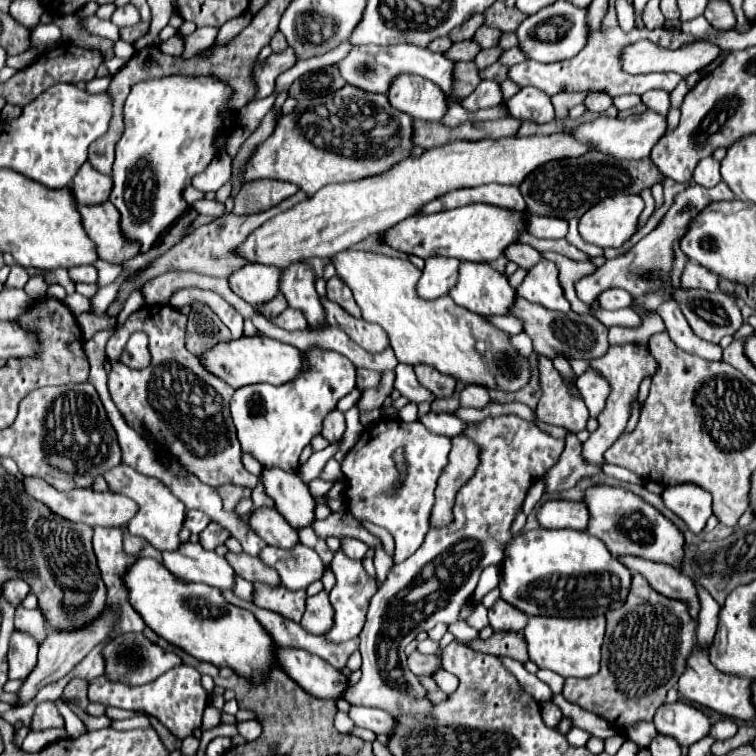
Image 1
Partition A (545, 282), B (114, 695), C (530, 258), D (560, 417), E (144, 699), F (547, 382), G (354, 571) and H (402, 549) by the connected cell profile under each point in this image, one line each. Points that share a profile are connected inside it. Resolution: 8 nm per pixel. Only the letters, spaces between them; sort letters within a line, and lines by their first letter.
A
B E
C
D F
G
H

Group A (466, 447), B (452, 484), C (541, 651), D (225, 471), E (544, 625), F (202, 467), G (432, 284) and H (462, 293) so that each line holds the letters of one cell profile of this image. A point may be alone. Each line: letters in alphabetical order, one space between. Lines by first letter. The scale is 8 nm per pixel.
A B
C E
D F
G
H

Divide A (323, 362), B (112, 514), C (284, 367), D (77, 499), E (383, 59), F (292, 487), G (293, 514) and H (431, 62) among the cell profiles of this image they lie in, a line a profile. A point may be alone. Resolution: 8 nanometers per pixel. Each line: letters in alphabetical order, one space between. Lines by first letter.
A
B D
C
E H
F G

